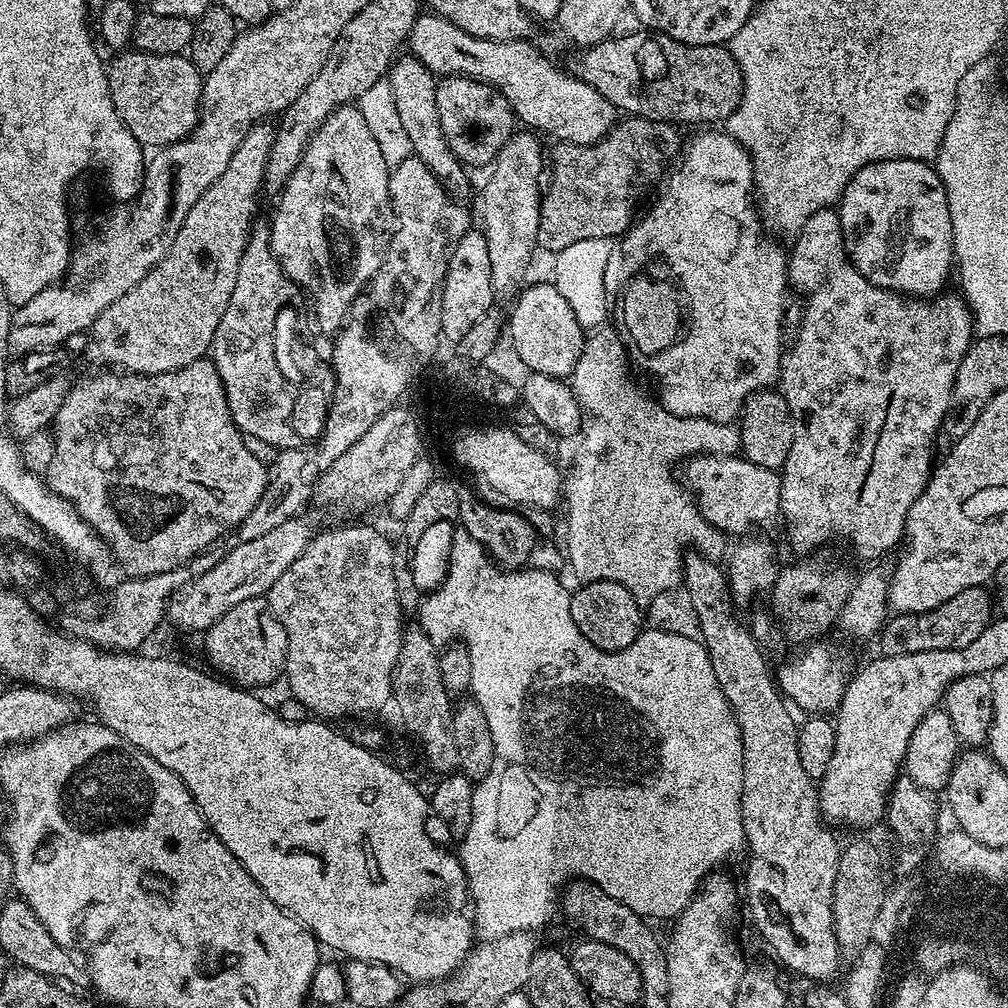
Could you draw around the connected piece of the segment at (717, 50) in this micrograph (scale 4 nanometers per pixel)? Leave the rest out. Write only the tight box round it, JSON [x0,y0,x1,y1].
[566,30,744,126]

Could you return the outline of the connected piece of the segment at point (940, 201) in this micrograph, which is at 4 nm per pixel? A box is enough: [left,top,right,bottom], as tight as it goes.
[838,160,954,298]

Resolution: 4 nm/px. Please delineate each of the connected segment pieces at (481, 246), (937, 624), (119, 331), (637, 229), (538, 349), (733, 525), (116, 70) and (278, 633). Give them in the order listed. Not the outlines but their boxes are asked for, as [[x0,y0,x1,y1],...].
[[440,230,494,342],[882,586,994,656],[88,122,276,376],[620,130,790,424],[506,282,586,378],[683,454,780,538],[107,50,202,149],[202,596,288,690]]

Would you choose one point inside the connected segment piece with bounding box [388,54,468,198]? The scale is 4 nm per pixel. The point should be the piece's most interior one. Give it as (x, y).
(414, 87)

